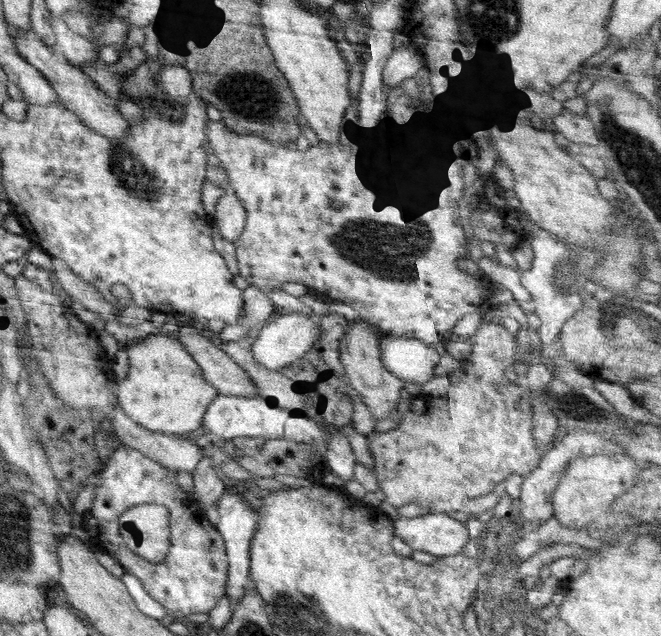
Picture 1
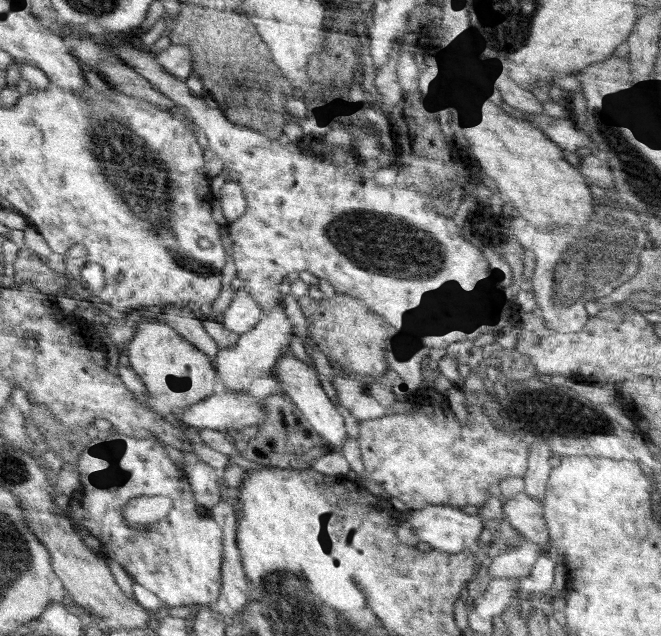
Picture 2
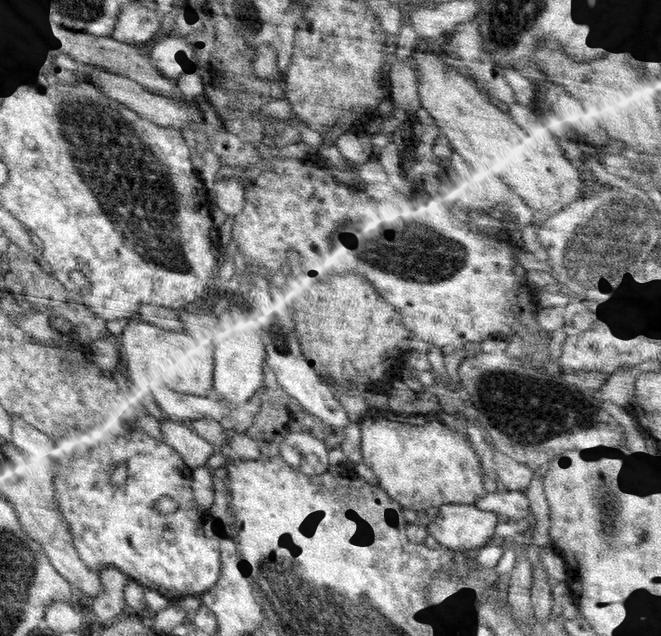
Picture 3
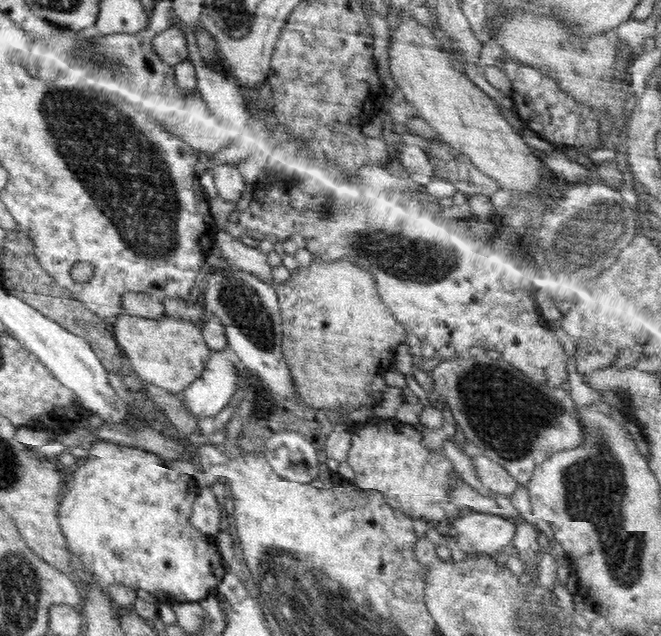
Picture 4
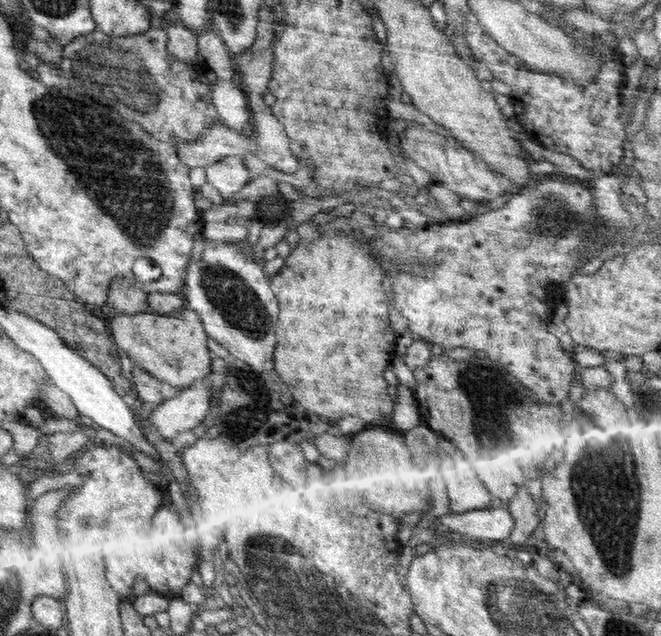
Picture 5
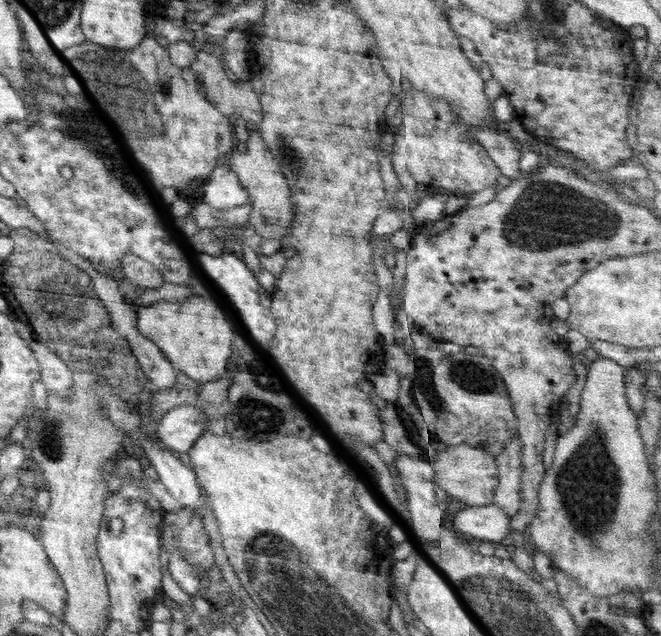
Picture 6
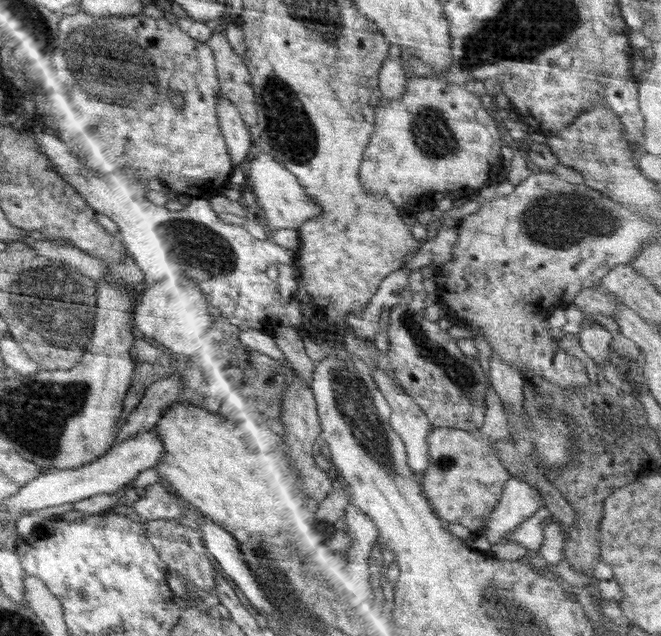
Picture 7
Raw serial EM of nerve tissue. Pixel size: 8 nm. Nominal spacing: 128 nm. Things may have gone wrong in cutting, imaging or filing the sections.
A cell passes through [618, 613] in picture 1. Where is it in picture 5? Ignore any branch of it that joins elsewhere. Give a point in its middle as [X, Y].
[610, 508]

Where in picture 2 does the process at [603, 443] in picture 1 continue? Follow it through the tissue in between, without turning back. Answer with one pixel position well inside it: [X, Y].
[525, 514]

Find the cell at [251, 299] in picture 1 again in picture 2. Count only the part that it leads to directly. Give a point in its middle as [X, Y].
[245, 312]

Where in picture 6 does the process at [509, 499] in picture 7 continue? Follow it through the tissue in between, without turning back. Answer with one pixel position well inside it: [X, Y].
[490, 523]

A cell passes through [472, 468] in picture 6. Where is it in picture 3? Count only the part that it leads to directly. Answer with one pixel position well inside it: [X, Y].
[514, 476]

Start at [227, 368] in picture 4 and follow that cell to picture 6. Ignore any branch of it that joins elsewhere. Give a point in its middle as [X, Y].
[179, 429]

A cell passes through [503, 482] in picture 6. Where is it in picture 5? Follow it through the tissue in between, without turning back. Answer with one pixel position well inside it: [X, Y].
[523, 507]

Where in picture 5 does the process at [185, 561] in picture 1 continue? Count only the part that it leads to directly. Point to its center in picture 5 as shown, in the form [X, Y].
[112, 514]

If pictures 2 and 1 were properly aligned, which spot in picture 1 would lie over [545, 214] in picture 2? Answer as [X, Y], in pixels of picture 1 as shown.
[544, 204]

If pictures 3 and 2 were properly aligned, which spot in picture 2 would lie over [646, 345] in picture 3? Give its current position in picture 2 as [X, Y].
[640, 348]

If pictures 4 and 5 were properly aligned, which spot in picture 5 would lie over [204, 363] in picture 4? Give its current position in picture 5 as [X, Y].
[202, 364]

